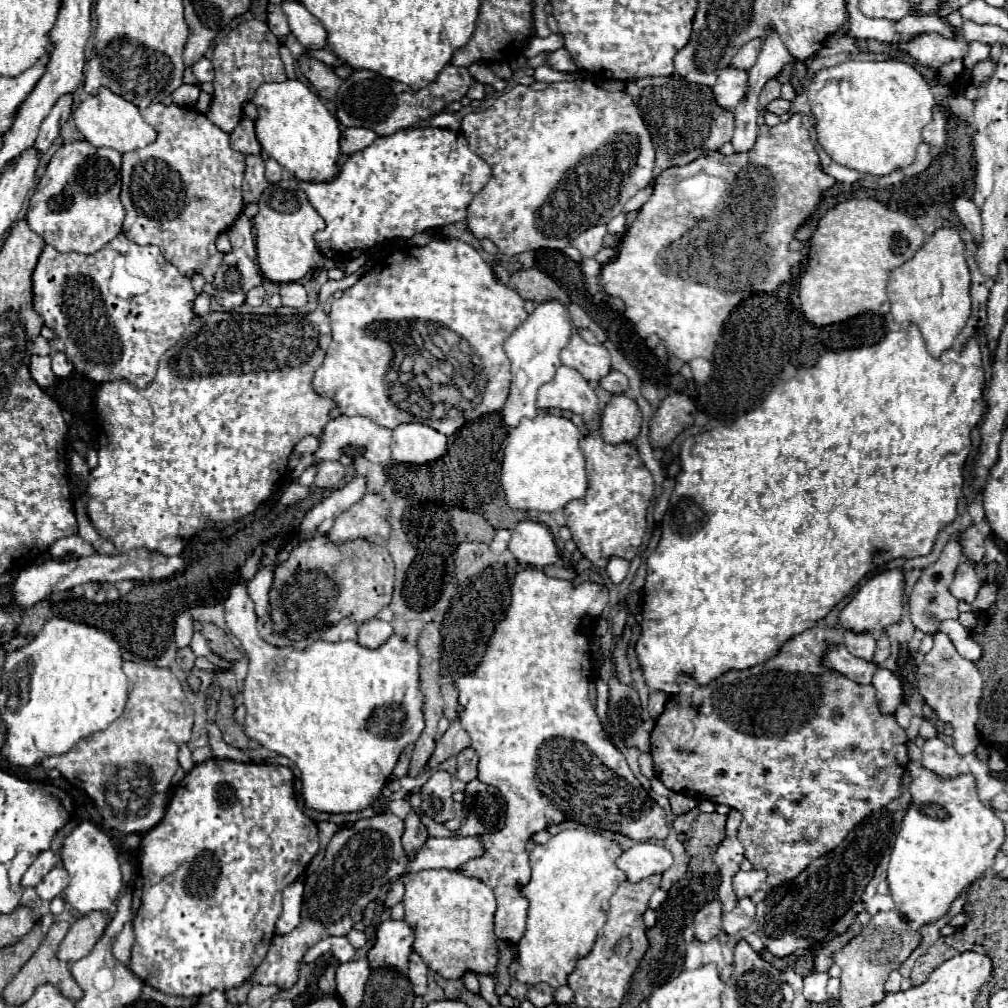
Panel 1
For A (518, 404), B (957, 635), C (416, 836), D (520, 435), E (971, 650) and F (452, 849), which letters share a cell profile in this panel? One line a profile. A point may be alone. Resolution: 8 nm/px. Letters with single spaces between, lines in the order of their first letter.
A
B E
C
D
F

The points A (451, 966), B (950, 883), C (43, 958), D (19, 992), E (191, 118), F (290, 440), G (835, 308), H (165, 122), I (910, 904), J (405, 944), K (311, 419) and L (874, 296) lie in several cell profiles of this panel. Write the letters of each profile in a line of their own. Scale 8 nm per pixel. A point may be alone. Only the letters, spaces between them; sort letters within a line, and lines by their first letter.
A
B I
C D
E H
F K
G L
J

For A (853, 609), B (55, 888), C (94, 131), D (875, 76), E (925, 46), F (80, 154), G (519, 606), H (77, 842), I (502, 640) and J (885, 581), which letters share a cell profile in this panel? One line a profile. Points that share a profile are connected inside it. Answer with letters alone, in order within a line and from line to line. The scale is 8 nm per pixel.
A J
B
C
D
E
F
G I
H

